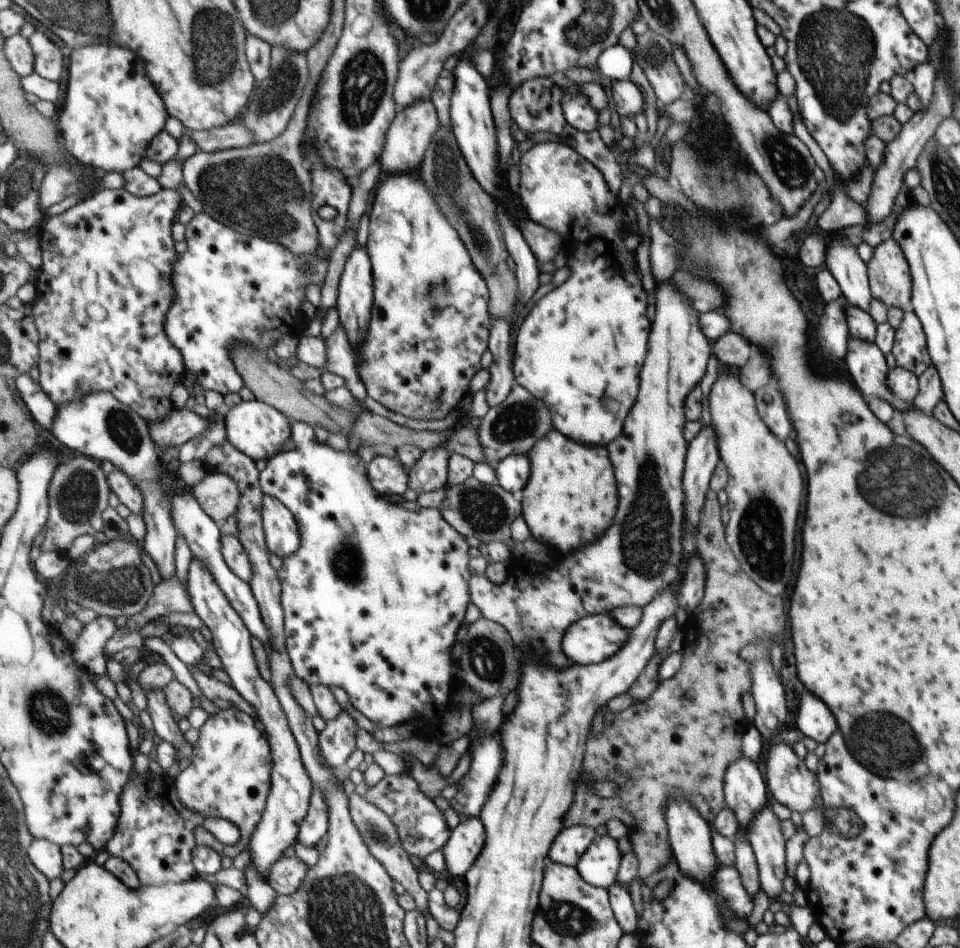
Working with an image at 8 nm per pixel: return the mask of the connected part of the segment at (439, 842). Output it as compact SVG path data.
M407 772L401 775L384 775L376 786L369 787L363 797L366 802L374 804L378 810L382 810L390 818L390 822L399 831L402 848L410 856L418 856L420 860L424 860L432 852L442 850L450 838L451 830L446 824L443 812L436 807L433 800L424 796L418 781Z

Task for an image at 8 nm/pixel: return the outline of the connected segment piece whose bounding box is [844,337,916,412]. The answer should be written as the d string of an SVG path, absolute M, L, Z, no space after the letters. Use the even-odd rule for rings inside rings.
M849 337L844 364L846 364L848 374L852 376L854 384L857 384L858 390L865 399L870 395L878 396L900 412L916 408L914 402L904 402L890 392L888 380L886 380L890 368L886 362L885 354L876 343Z

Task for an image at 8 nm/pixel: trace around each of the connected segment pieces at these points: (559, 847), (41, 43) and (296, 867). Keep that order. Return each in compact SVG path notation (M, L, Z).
M584 825L564 828L562 836L558 836L558 840L554 840L554 846L550 848L550 858L558 864L575 867L596 835L593 828Z
M36 30L30 39L36 52L36 71L48 80L60 82L66 70L62 48L42 30Z
M283 857L274 864L268 878L280 895L290 896L302 888L309 872L308 864L299 857Z

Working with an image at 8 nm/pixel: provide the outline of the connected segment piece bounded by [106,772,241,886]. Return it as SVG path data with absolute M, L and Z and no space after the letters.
M147 772L134 776L130 784L126 784L126 792L122 794L122 818L106 850L112 857L128 860L145 886L190 882L199 877L194 864L194 850L199 845L198 828L212 832L221 844L236 844L241 838L239 827L228 819L204 818L188 808L180 798L176 779L158 780Z

